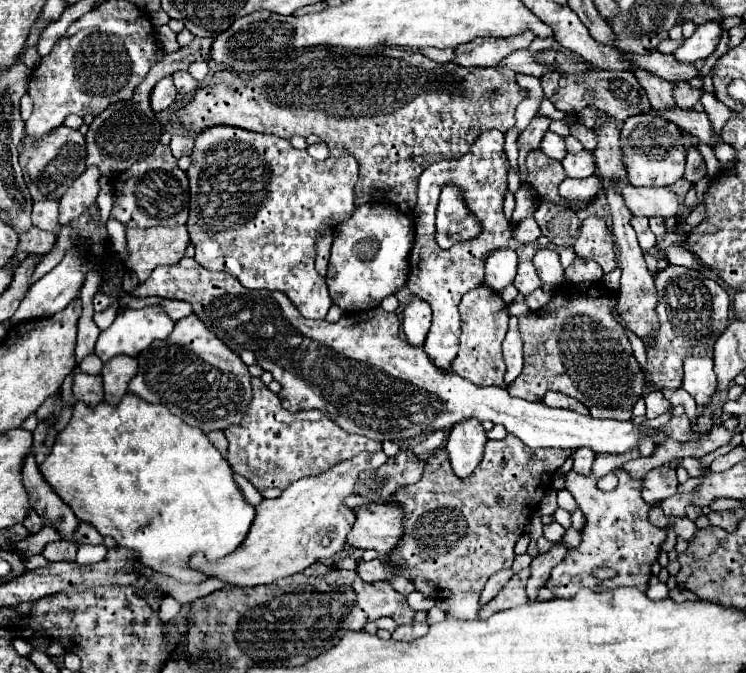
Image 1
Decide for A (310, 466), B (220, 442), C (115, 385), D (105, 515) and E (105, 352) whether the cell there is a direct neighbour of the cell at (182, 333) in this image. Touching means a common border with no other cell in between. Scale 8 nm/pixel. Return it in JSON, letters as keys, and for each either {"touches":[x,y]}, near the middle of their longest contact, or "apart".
{"A":{"touches":[246,409]},"B":{"touches":[215,430]},"C":{"touches":[134,375]},"D":{"touches":[168,410]},"E":{"touches":[157,340]}}

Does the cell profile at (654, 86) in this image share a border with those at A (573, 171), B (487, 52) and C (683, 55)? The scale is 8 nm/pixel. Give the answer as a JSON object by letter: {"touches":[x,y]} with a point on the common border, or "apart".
{"A":"apart","B":"apart","C":"apart"}

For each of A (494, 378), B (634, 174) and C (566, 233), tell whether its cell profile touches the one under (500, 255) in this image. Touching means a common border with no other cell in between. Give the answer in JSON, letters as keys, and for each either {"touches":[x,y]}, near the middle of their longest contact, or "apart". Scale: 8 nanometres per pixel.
{"A":{"touches":[489,287]},"B":"apart","C":"apart"}

